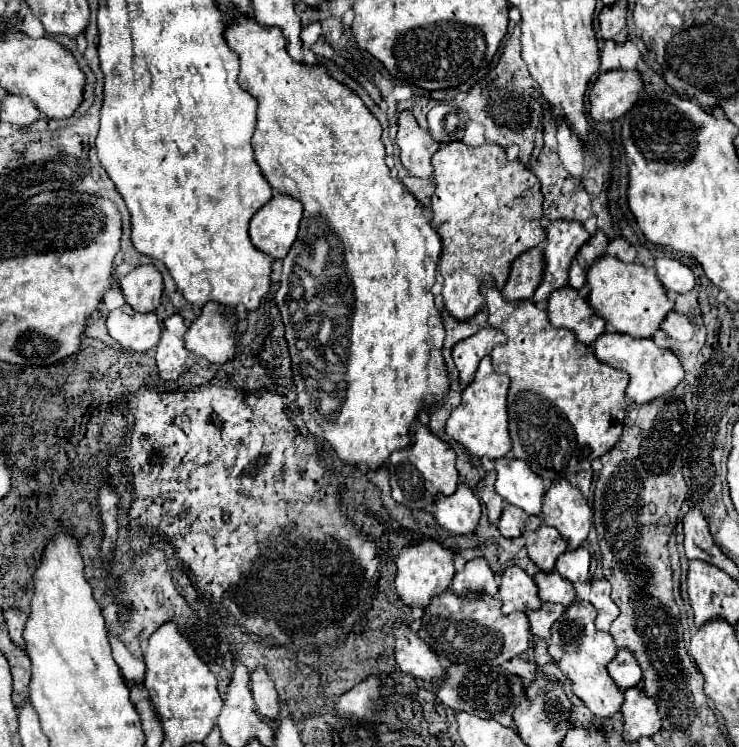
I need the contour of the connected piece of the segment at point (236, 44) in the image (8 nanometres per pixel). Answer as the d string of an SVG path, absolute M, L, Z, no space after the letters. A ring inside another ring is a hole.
M247 19L247 23L231 23L225 31L225 39L229 47L239 55L241 61L241 73L239 73L239 85L251 93L257 99L257 127L253 133L253 151L255 159L271 183L273 189L277 189L283 195L289 195L293 199L299 199L303 203L303 219L299 237L293 243L289 255L283 259L283 275L279 281L279 291L275 293L277 307L281 311L283 323L285 323L285 339L289 343L291 353L291 369L293 369L293 381L297 389L297 405L301 407L303 419L307 429L329 441L331 447L337 451L339 459L345 463L355 463L365 469L379 469L393 451L403 449L409 445L409 427L417 419L417 415L423 411L425 405L433 405L443 391L447 391L447 369L443 363L443 339L445 339L445 327L441 313L435 307L431 287L435 283L435 267L441 253L441 237L431 227L431 223L425 217L425 211L421 203L403 187L401 181L393 179L389 175L389 167L385 165L385 147L381 143L381 123L369 113L369 109L363 105L363 101L345 85L331 79L325 71L325 67L315 65L307 67L303 63L295 63L283 45L283 35L279 29L267 29L255 23L253 19ZM323 319L329 319L329 331L321 331ZM335 389L347 389L349 399L345 399L345 405L333 405L333 391Z

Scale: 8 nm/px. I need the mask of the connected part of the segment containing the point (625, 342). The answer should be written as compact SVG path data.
M603 333L595 343L595 357L599 357L603 363L621 369L629 373L629 387L627 387L627 397L637 403L645 405L651 403L663 395L669 395L679 381L683 381L683 367L673 351L661 349L653 343L653 339L631 339L629 335L619 335L619 333Z

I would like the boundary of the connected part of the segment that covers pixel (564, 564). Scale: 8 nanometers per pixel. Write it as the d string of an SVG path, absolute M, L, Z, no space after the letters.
M577 547L577 549L571 549L571 551L563 553L557 559L555 571L559 575L563 575L565 579L569 579L571 583L587 581L589 579L589 563L591 563L589 551L585 547Z

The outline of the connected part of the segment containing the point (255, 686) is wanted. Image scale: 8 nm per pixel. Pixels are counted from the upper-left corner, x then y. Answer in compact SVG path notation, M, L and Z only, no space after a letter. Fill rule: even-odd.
M255 669L251 675L251 691L253 691L253 699L255 699L255 707L257 713L263 715L269 721L275 721L279 715L279 697L275 691L273 681L269 679L269 675L265 673L265 669Z

